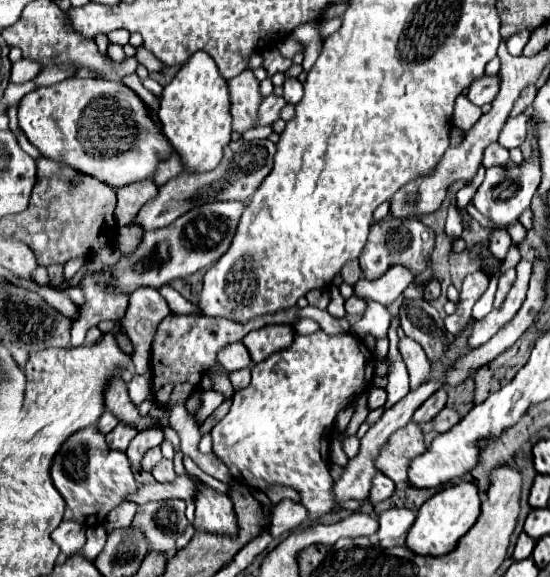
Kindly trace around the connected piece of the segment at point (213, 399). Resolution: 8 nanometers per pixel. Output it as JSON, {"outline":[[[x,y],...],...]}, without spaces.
{"outline":[[[202,392],[202,398],[204,398],[204,406],[202,406],[202,416],[198,416],[198,422],[204,422],[204,418],[208,418],[224,400],[226,396],[222,392]]]}

